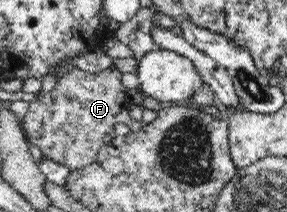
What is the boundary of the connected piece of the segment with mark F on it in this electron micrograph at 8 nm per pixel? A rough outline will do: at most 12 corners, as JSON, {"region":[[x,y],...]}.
{"region":[[76,68],[29,102],[28,143],[82,169],[116,137],[132,94]]}

